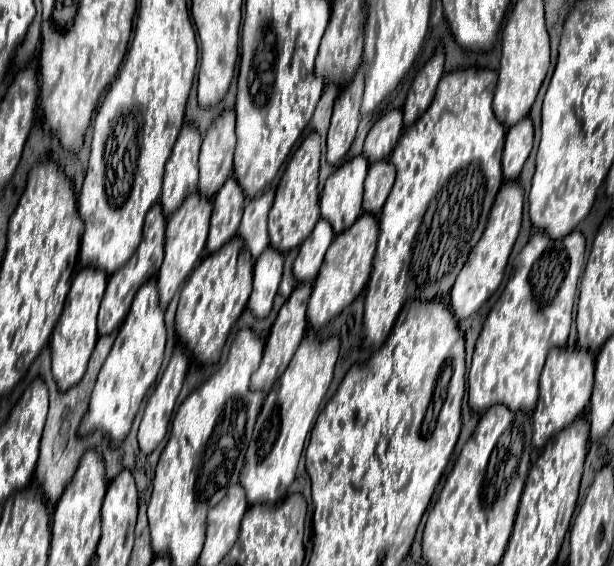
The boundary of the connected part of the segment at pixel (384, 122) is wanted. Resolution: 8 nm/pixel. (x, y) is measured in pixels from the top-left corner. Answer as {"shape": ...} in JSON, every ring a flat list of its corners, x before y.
{"shape":[[391,110,373,124,373,128,367,134,365,148,363,148,363,154,369,160,369,164,389,158,389,154,393,152,393,148,399,140,401,128,403,128,401,110]]}

